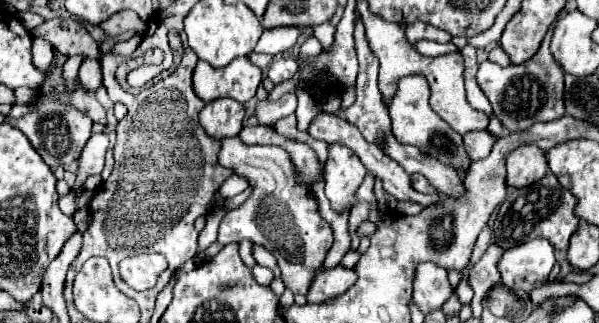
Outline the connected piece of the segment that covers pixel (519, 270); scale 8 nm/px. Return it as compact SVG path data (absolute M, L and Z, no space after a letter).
M536 238L506 250L498 262L502 282L508 288L522 288L530 292L548 282L548 274L556 264L554 248L544 238Z

